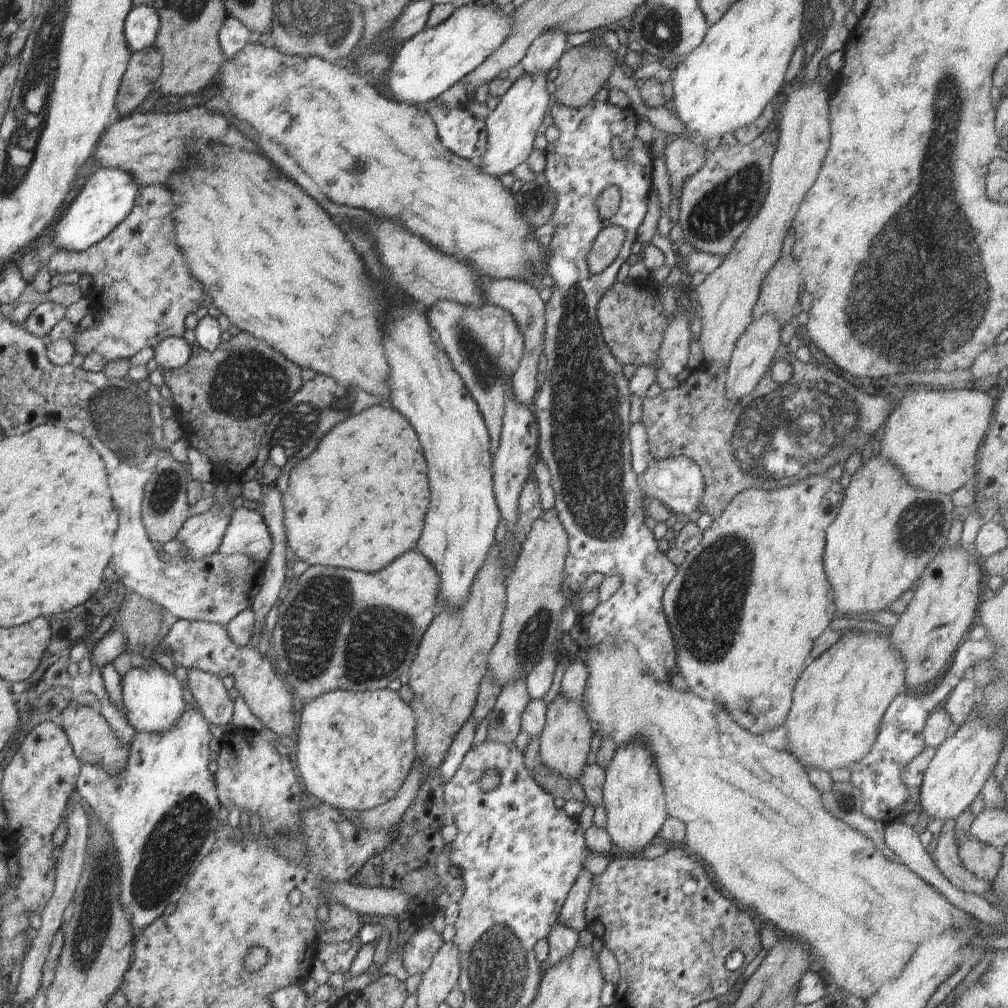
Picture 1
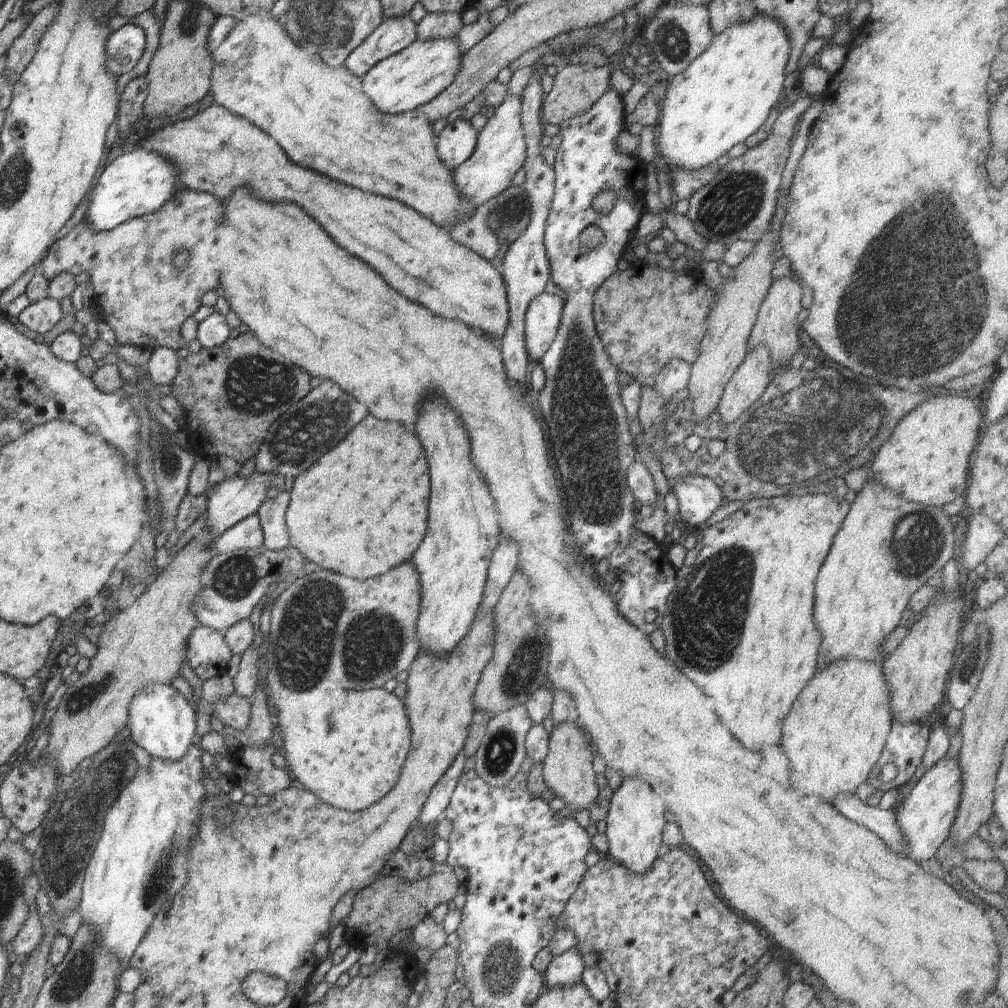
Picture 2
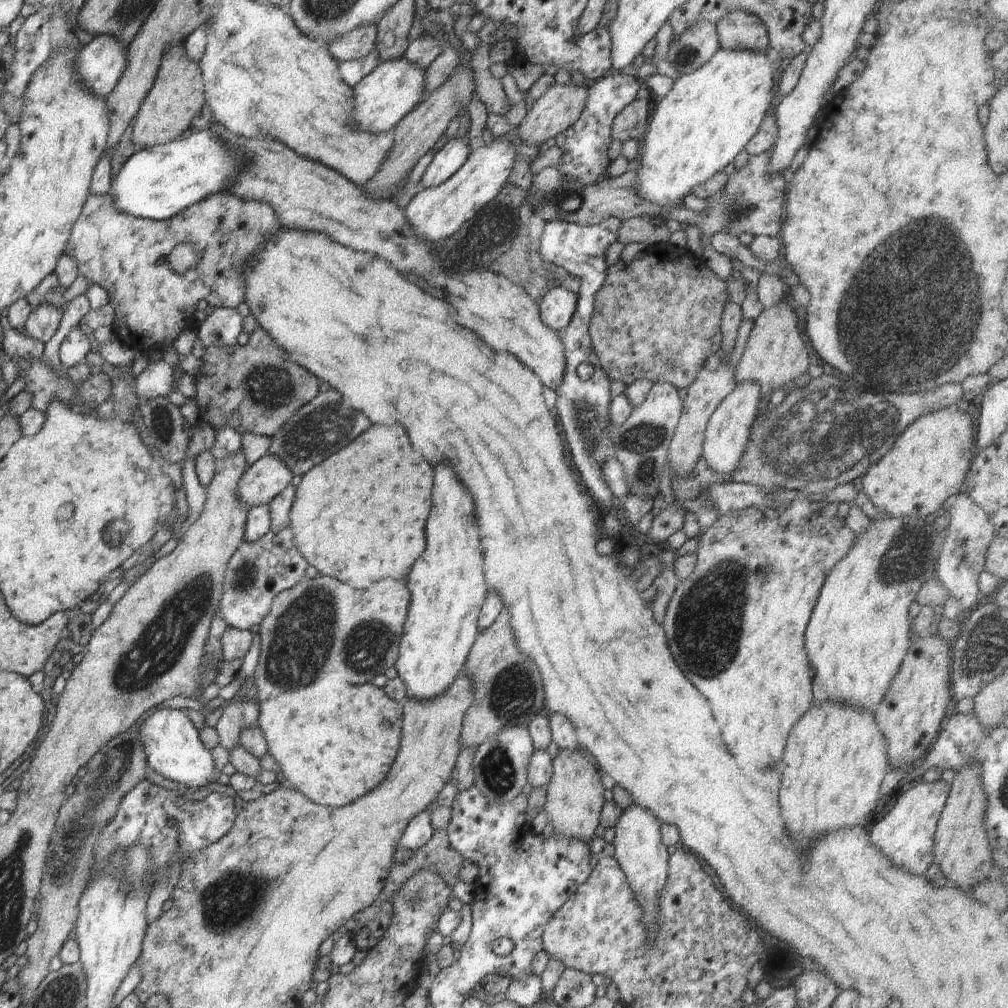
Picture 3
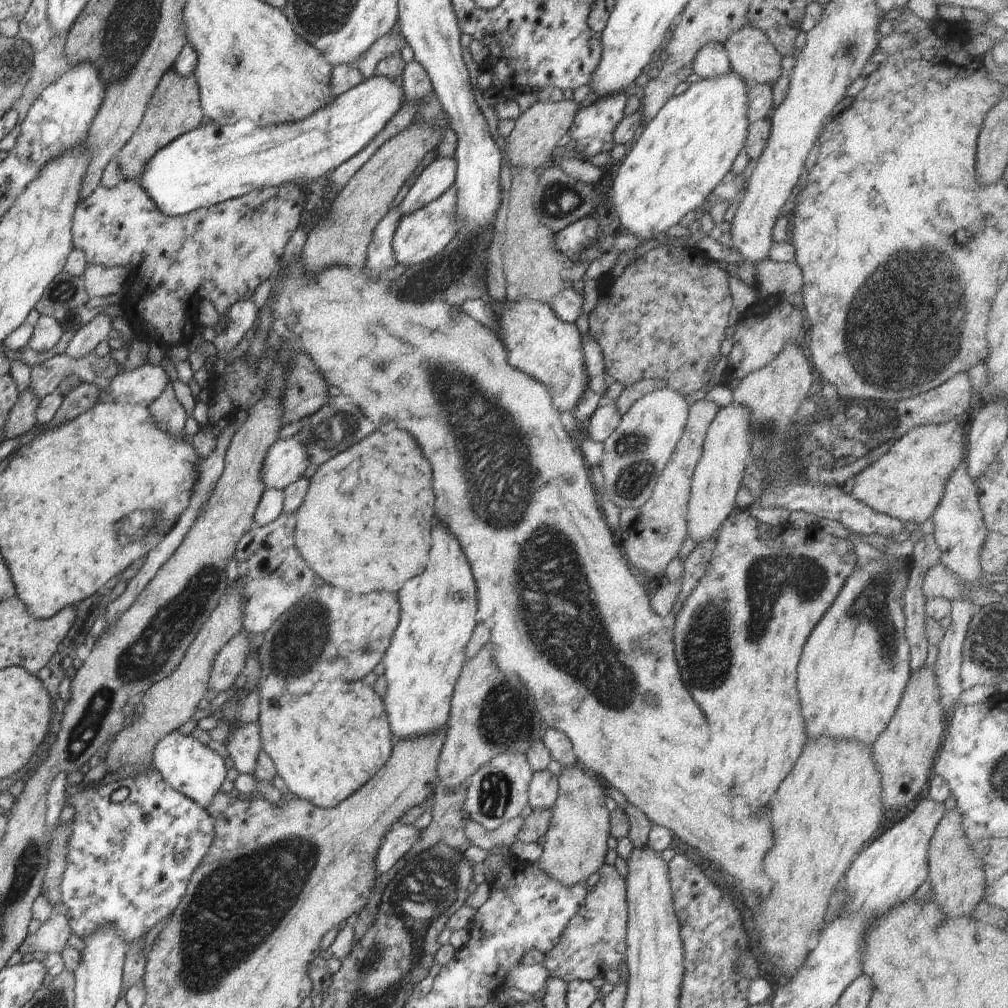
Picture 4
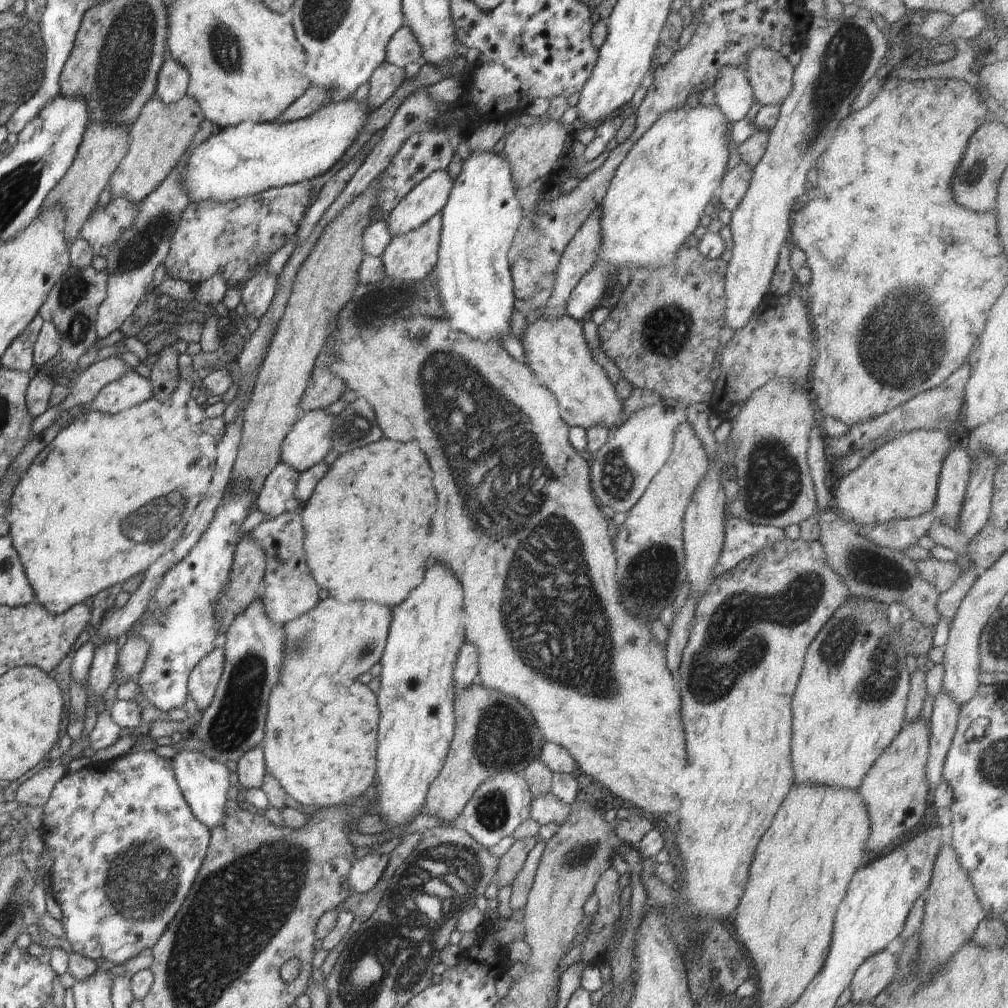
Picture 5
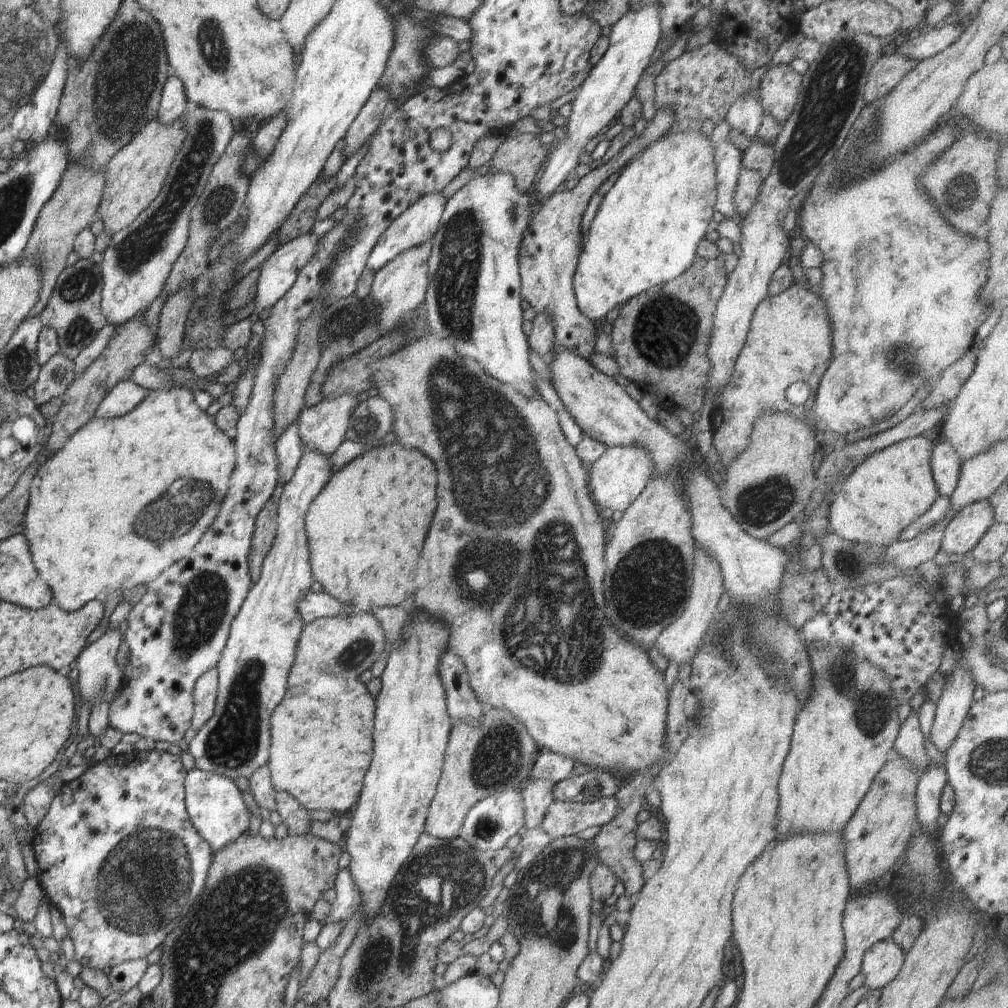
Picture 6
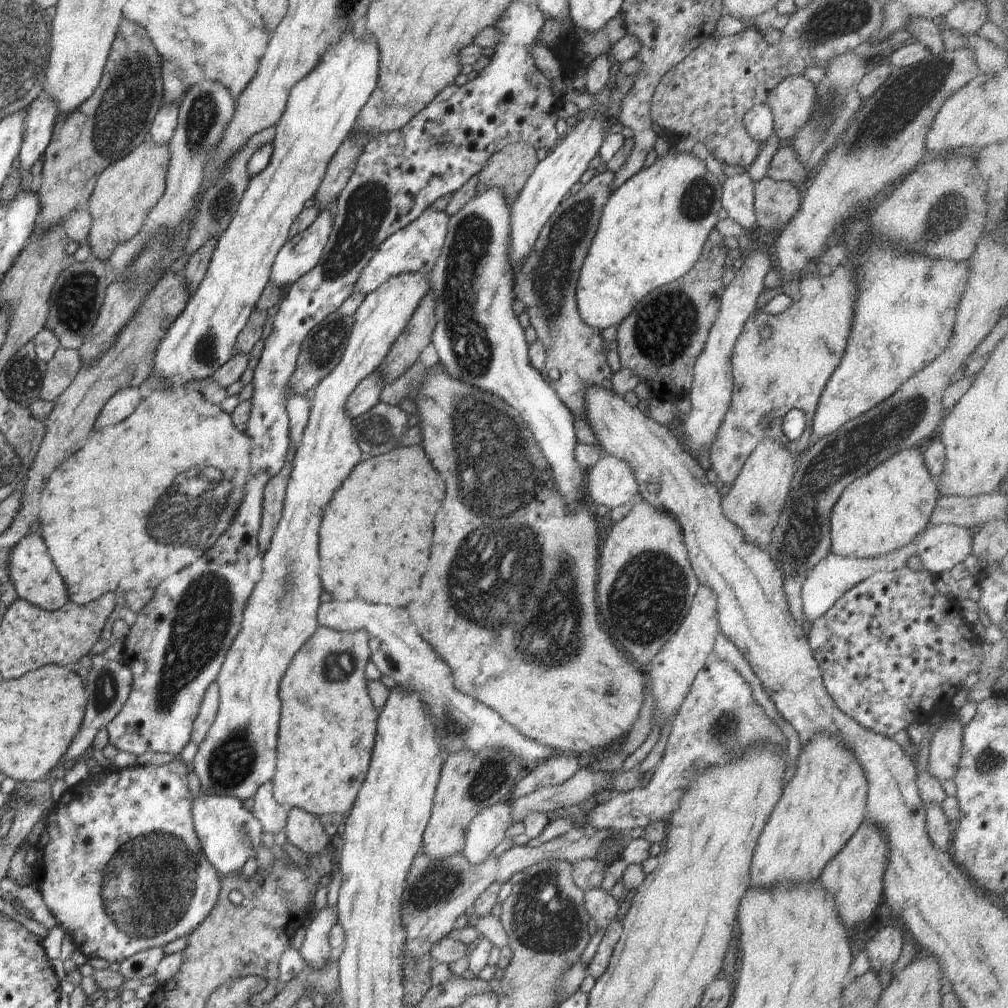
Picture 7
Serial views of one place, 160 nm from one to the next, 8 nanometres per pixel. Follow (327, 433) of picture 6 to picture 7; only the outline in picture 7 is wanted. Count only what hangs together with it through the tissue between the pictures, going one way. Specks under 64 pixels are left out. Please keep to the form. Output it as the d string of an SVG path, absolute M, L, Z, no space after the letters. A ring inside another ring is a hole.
M377 370L371 373L356 385L346 401L345 412L352 419L360 415L366 415L372 407L380 402L380 393L384 386L386 386L386 383Z

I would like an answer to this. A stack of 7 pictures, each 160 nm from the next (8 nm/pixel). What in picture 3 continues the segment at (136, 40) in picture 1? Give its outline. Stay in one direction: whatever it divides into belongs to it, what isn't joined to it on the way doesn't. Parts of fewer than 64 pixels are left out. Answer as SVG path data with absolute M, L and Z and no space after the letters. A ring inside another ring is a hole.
M96 35L86 46L82 46L75 60L75 71L79 74L79 81L87 91L92 91L97 97L107 98L116 88L118 81L122 78L127 67L127 47L117 41L112 35Z

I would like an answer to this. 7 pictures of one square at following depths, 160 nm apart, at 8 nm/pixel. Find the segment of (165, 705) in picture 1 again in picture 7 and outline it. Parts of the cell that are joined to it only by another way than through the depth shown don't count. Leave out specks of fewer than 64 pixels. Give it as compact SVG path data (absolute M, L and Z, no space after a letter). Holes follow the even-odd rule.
M201 790L200 794L193 798L191 811L202 852L219 872L219 876L242 873L242 866L246 864L246 860L250 860L252 856L257 857L265 830L262 823L242 805L239 798L204 793Z

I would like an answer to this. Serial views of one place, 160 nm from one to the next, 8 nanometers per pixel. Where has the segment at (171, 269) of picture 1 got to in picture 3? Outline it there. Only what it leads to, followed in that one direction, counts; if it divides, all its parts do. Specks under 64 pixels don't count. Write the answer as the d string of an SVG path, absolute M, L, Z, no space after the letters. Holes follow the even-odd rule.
M224 190L207 196L205 199L185 208L184 211L179 212L168 220L152 220L147 219L146 217L133 217L129 214L118 212L113 205L113 199L109 197L109 194L96 196L89 193L88 198L83 204L82 212L72 227L71 235L66 243L64 253L75 260L80 277L89 279L93 284L102 286L102 288L108 292L109 303L113 306L115 312L112 324L113 332L118 339L122 341L122 344L129 345L131 349L140 351L143 354L157 357L160 356L164 350L174 348L174 341L178 338L178 335L181 332L184 332L188 327L192 326L194 312L197 310L196 302L199 300L206 300L206 302L208 302L209 305L214 306L215 309L218 307L230 307L231 309L236 309L241 302L244 302L245 280L243 279L242 270L245 270L254 259L257 259L257 254L265 247L265 242L278 230L278 228L280 228L280 222L278 222L276 216L277 214L274 212L273 208L270 208L269 204L258 201L245 201L244 199L238 198L233 193ZM176 244L194 244L194 246L200 246L200 258L195 257L196 262L198 262L198 268L188 270L188 272L185 272L183 275L177 275L169 268L169 261L167 258L172 254ZM200 262L206 262L208 268L212 268L212 264L214 264L214 270L204 270L204 268L200 268Z

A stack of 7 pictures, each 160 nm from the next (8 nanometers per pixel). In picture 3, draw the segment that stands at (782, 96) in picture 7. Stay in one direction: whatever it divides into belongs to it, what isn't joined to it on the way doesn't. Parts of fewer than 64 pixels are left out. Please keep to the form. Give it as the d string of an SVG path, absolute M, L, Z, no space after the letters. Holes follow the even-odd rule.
M736 9L722 16L715 27L722 48L764 51L766 54L771 50L769 32L756 15Z

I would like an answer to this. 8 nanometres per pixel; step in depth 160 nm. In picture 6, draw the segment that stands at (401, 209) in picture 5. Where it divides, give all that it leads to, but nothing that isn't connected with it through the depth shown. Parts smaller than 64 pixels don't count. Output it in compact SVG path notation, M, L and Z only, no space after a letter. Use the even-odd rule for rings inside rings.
M438 192L434 194L426 194L422 196L416 204L412 204L406 212L402 212L402 215L398 216L392 224L390 224L388 230L382 234L381 239L378 240L376 246L372 252L370 252L370 258L368 260L367 268L370 268L370 272L380 272L390 260L398 258L402 252L408 252L410 248L418 248L420 244L433 240L434 234L438 232L440 222L442 220L443 212L447 200L444 200L444 196Z

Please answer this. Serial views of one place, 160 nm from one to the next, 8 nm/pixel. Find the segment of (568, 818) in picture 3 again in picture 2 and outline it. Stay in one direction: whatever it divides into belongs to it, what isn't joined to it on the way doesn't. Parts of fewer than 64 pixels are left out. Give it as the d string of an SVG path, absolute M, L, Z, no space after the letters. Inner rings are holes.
M572 723L555 724L549 734L549 749L543 760L543 777L545 783L554 791L555 796L564 799L566 806L575 811L588 810L597 799L599 787L596 784L596 773L592 768L592 759L596 752L592 742L580 726Z

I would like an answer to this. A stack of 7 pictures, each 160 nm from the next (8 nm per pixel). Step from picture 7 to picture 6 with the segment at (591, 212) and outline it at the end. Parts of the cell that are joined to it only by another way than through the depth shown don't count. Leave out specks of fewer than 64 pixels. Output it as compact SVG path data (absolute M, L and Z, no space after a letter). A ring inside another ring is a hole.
M670 108L656 110L654 118L647 122L644 132L635 137L630 144L614 158L602 164L600 168L592 170L589 174L579 179L572 190L561 189L547 199L539 201L528 226L522 232L519 252L519 274L521 278L521 299L528 301L538 316L550 316L554 326L554 347L570 348L584 360L590 360L594 352L599 324L589 320L577 306L575 300L573 277L578 266L584 236L582 236L582 216L588 207L594 192L601 188L612 174L616 174L622 166L627 166L636 154L645 150L648 144L664 137L664 134L673 127L677 127L677 120Z

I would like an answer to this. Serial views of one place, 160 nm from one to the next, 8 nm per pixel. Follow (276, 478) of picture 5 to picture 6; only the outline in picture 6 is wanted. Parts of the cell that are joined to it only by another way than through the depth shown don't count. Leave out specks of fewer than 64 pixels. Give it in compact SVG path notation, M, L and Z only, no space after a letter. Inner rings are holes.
M292 422L286 428L286 432L278 438L275 446L278 458L278 482L288 483L292 474L296 472L296 466L303 452L298 422Z

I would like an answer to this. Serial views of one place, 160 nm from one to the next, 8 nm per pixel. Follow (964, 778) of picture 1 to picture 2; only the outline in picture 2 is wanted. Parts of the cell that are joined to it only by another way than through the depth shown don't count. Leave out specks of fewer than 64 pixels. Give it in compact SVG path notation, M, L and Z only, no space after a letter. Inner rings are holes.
M942 757L916 781L906 802L894 811L907 842L907 856L926 867L938 847L951 835L962 794L961 766L958 759Z

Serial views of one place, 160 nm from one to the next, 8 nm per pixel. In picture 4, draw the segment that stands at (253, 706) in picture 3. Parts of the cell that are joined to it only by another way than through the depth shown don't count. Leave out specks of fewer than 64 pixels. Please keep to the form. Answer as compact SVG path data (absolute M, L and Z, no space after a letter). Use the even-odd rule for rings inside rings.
M246 723L234 727L229 732L223 749L234 761L239 774L252 776L261 749L259 723Z

